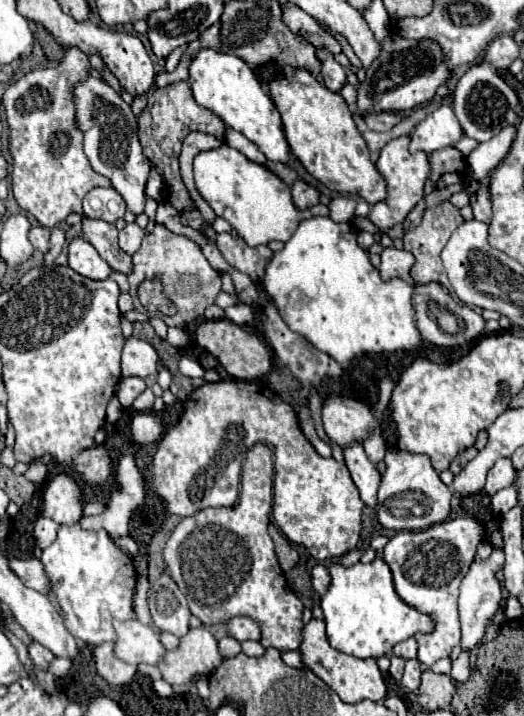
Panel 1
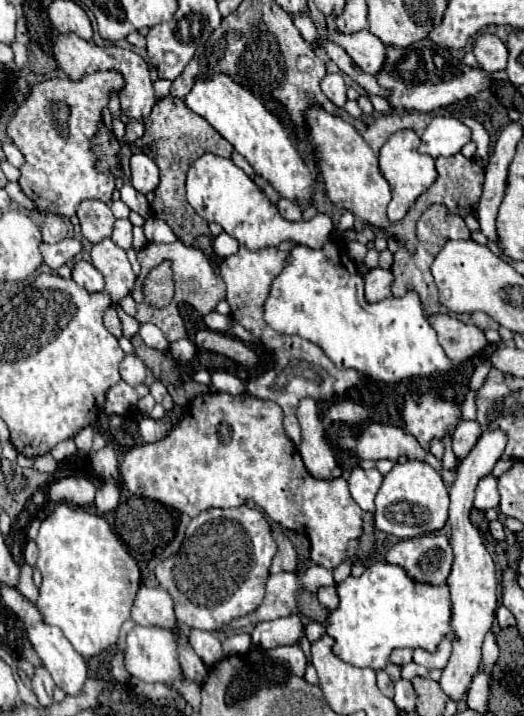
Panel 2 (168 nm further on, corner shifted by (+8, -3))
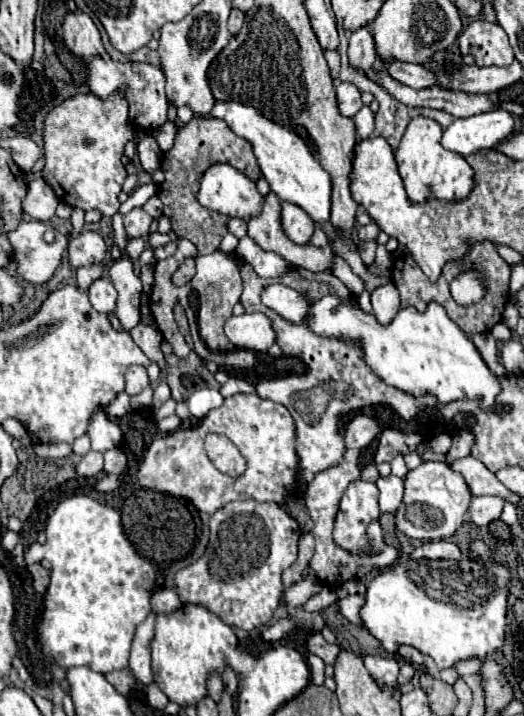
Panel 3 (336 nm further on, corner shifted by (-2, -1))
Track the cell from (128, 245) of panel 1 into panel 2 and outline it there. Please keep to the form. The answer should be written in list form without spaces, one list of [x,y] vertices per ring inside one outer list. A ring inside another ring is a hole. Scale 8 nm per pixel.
[[[116,220],[114,222],[112,242],[118,244],[120,248],[126,248],[126,250],[132,246],[132,222],[130,220]]]

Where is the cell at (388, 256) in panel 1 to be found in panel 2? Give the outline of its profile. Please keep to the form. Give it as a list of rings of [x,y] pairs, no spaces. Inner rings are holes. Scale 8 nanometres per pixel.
[[[374,268],[364,278],[364,298],[366,302],[380,302],[388,296],[392,296],[390,288],[394,282],[394,274],[390,270]]]

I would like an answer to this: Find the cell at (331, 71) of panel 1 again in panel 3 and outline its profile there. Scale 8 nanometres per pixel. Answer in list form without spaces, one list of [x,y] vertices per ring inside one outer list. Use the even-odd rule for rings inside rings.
[[[338,82],[336,84],[336,96],[338,96],[340,112],[348,118],[354,118],[354,114],[362,108],[360,90],[352,82]]]

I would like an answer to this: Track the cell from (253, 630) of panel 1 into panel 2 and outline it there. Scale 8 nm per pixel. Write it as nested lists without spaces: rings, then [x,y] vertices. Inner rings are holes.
[[[298,612],[286,618],[278,618],[274,622],[258,622],[258,626],[252,632],[252,642],[264,650],[278,646],[294,646],[300,644],[302,638],[304,638],[304,626]]]

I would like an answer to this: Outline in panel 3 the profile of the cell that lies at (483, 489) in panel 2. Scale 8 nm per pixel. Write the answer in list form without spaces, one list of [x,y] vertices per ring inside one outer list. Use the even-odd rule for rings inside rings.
[[[476,496],[470,504],[470,520],[476,526],[488,526],[492,520],[500,518],[504,508],[504,498],[500,496]]]

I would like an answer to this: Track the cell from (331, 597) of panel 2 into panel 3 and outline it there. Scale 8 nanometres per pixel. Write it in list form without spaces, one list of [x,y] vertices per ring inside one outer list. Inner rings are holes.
[[[346,596],[346,598],[340,598],[338,600],[338,608],[342,612],[344,618],[348,618],[352,624],[360,624],[360,608],[362,608],[362,596]]]

